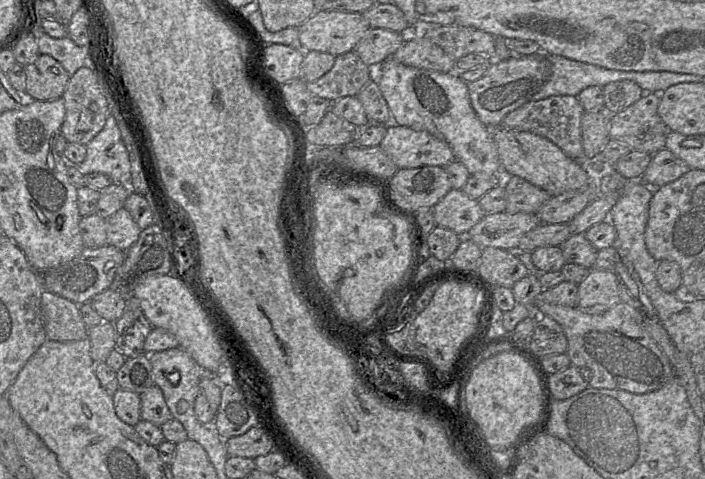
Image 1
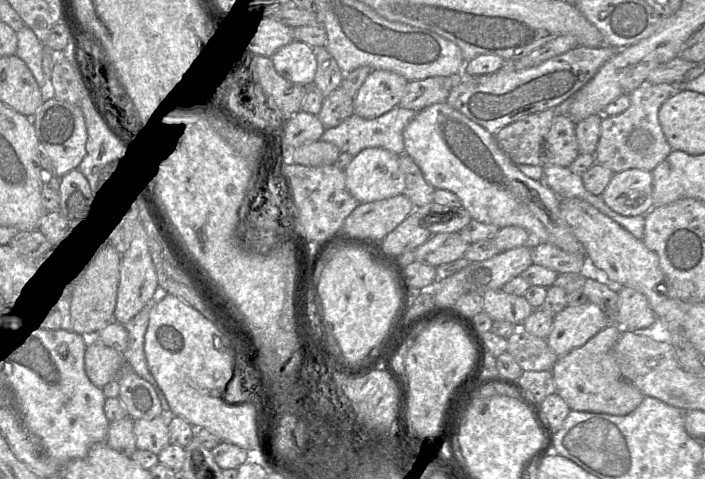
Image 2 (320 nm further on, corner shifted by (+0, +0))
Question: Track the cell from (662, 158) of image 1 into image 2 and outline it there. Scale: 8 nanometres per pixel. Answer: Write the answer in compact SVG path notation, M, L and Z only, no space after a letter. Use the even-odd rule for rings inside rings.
M629 169L613 175L602 198L620 215L645 215L654 207L652 185L651 172Z

